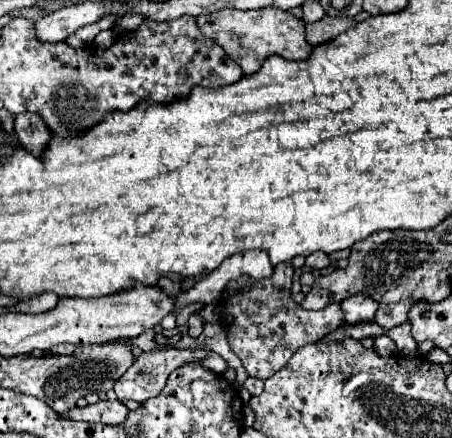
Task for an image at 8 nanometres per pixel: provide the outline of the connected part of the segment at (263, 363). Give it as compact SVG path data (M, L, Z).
M290 261L274 267L274 275L262 281L240 277L226 287L226 315L234 319L228 329L228 343L242 359L248 375L268 379L280 371L286 361L306 343L316 343L344 323L340 305L330 305L320 311L306 311L290 299L294 267Z

